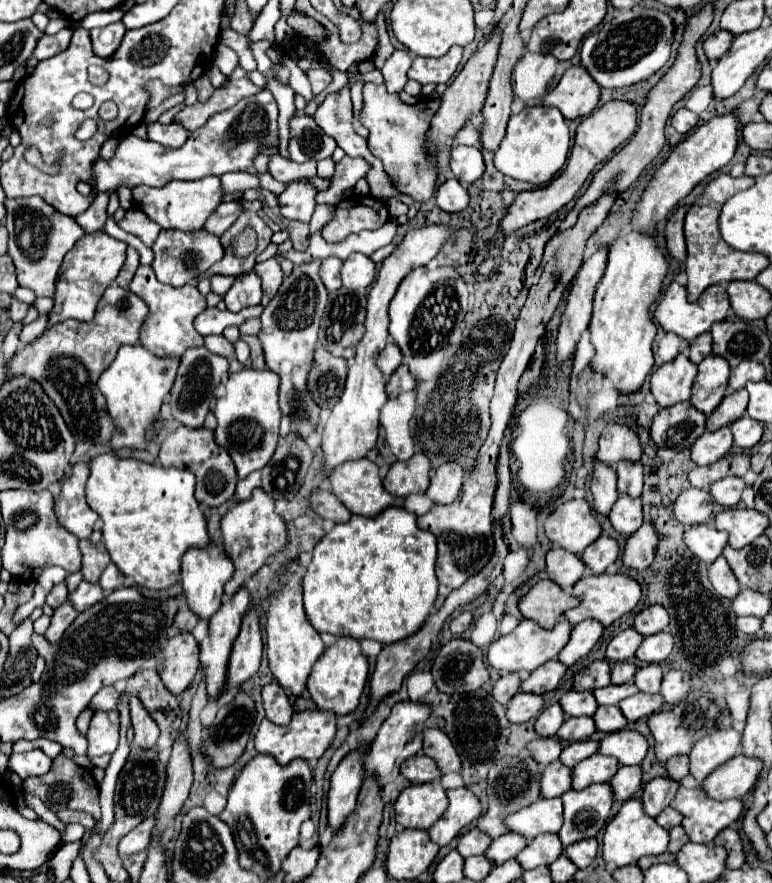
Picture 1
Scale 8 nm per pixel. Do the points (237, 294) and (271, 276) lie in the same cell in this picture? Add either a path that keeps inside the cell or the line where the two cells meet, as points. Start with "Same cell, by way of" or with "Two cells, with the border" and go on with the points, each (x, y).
Two cells, with the border (254, 268), (261, 279), (261, 288), (263, 291), (261, 304)

